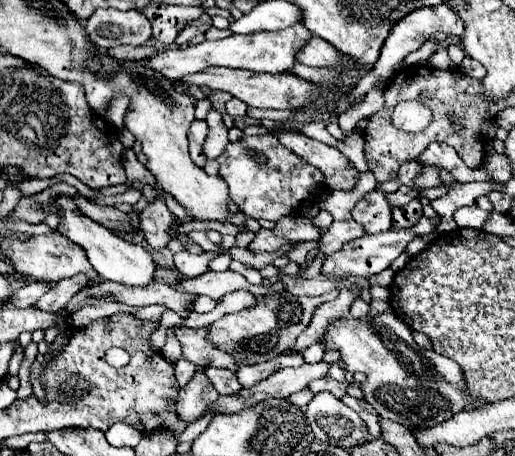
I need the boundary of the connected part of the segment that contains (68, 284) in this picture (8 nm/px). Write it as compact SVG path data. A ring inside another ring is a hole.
M80 273L76 277L70 277L70 279L64 279L64 281L58 281L56 287L50 293L46 293L34 307L48 309L48 311L62 309L76 293L84 291L86 287L90 287L90 279L84 273Z

